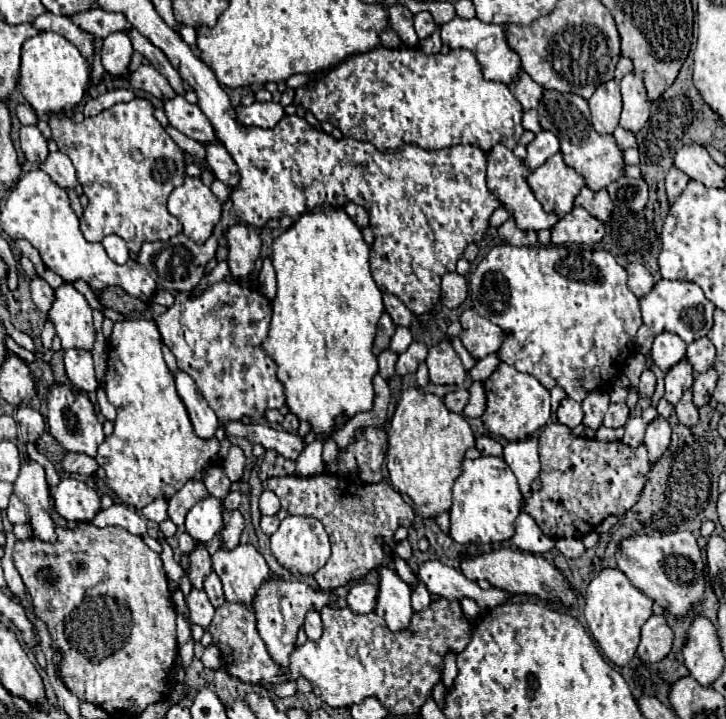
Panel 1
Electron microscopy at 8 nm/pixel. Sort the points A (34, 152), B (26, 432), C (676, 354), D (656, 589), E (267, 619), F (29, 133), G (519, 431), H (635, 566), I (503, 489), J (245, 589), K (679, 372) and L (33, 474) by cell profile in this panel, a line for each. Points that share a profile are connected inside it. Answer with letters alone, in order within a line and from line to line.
A F
B
C
D H
E
G
I
J
K
L

